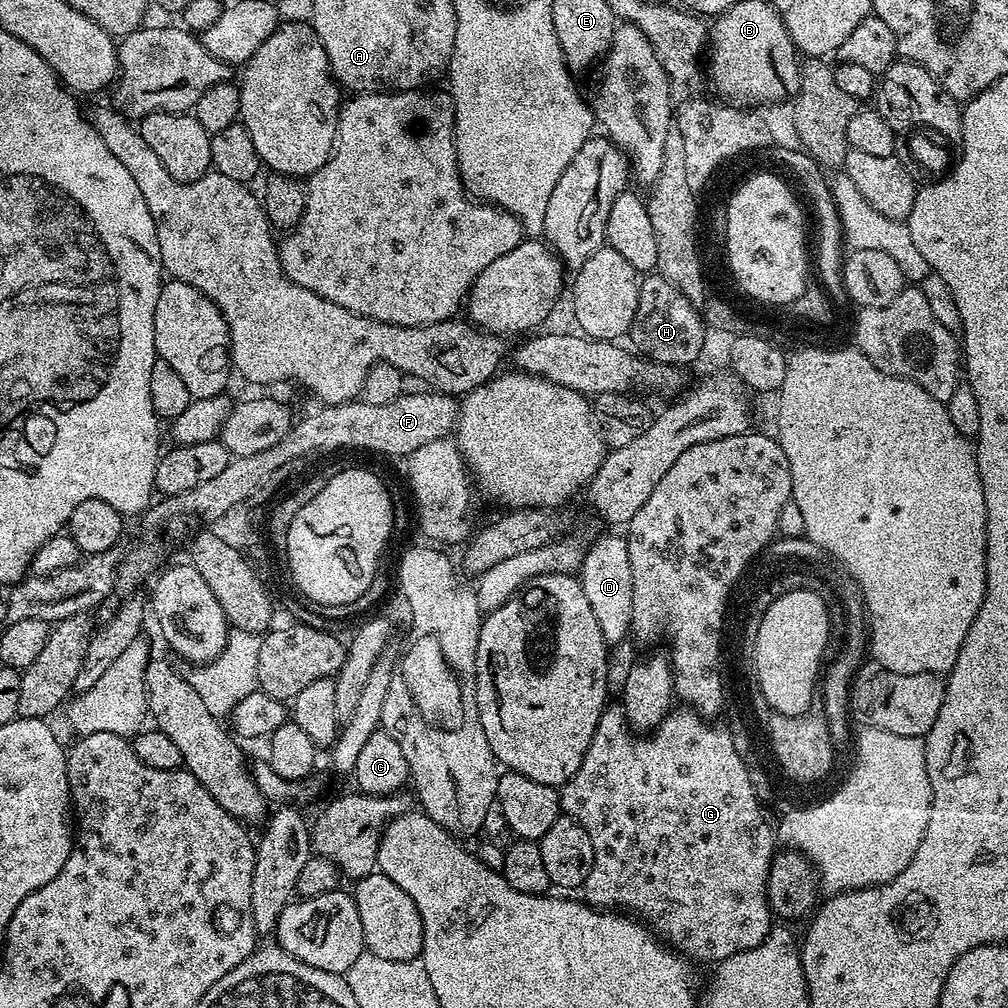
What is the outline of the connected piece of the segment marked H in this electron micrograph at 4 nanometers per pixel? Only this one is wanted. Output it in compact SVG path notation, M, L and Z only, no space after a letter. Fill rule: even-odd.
M656 272L641 279L638 307L628 338L642 356L665 367L683 368L699 358L706 334L708 332L699 309L689 302L679 288Z

